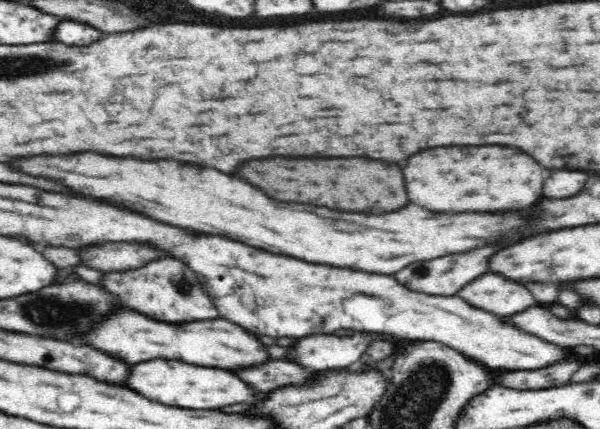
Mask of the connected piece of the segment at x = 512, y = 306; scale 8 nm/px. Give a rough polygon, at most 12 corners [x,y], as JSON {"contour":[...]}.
{"contour":[[483,274],[459,290],[469,304],[511,316],[535,298],[499,274]]}

